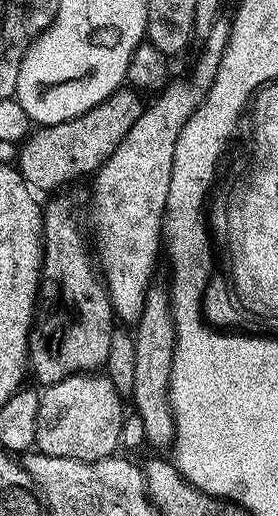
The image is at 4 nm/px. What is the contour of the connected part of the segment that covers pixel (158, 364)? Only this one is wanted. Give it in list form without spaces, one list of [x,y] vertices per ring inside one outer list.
[[[151,293],[147,297],[147,301],[143,307],[143,313],[141,314],[141,320],[135,325],[135,389],[133,390],[133,394],[131,396],[131,402],[134,403],[137,408],[135,408],[135,413],[141,417],[143,417],[143,425],[140,430],[145,434],[145,439],[150,443],[153,447],[165,447],[168,448],[170,443],[173,440],[173,410],[171,409],[171,405],[169,404],[169,381],[171,379],[171,361],[173,360],[173,353],[175,349],[175,331],[173,329],[173,318],[169,313],[169,299],[166,294],[161,293],[161,295],[157,295],[157,293]]]

